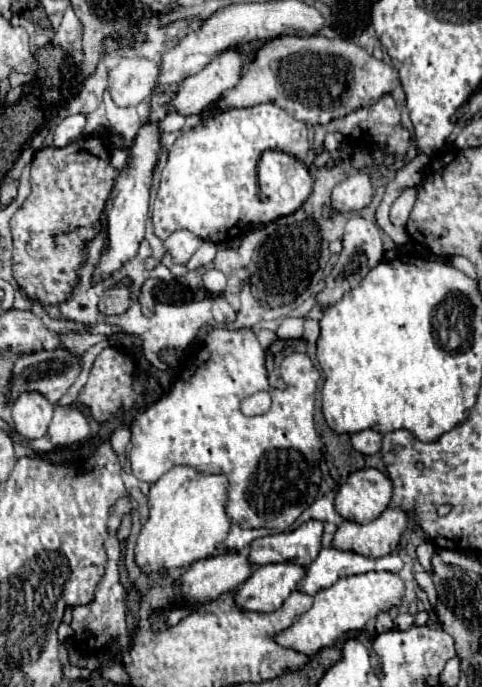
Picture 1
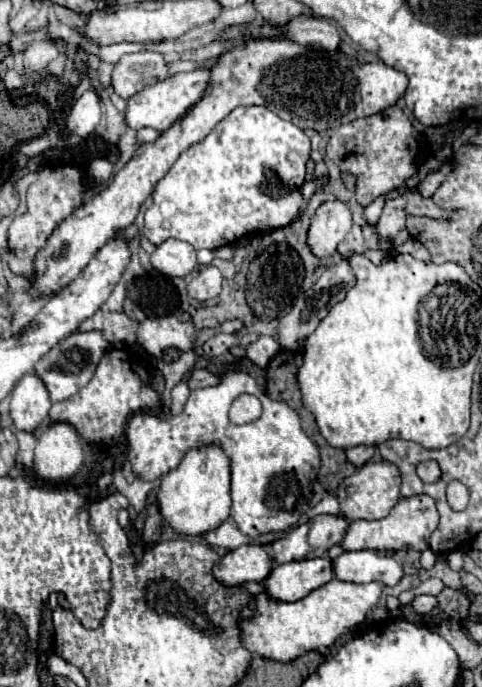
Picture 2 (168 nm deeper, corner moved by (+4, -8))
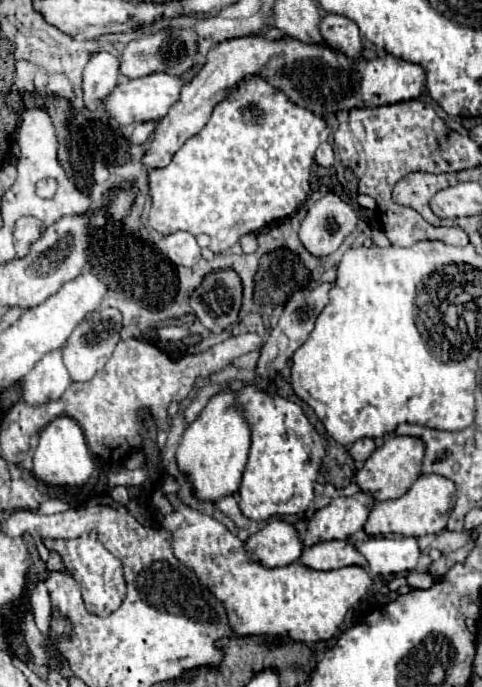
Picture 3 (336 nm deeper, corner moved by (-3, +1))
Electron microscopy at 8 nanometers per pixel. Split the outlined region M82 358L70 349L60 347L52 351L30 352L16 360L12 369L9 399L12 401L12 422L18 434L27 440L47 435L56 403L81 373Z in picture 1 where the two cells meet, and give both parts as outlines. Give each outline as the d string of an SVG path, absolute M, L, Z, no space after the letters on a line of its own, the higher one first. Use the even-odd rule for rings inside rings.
M63 347L52 351L39 350L38 352L30 352L26 356L20 357L19 360L16 360L14 369L12 369L9 399L14 401L24 391L38 391L39 394L47 397L51 403L58 403L59 399L65 395L79 377L82 358L82 356L70 351L70 349Z
M24 391L12 401L14 429L27 440L46 436L55 406L38 391Z

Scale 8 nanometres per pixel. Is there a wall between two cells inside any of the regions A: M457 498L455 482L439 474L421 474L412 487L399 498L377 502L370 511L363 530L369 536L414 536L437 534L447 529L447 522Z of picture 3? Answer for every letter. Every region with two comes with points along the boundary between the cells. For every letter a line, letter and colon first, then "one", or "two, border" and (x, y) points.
A: one

